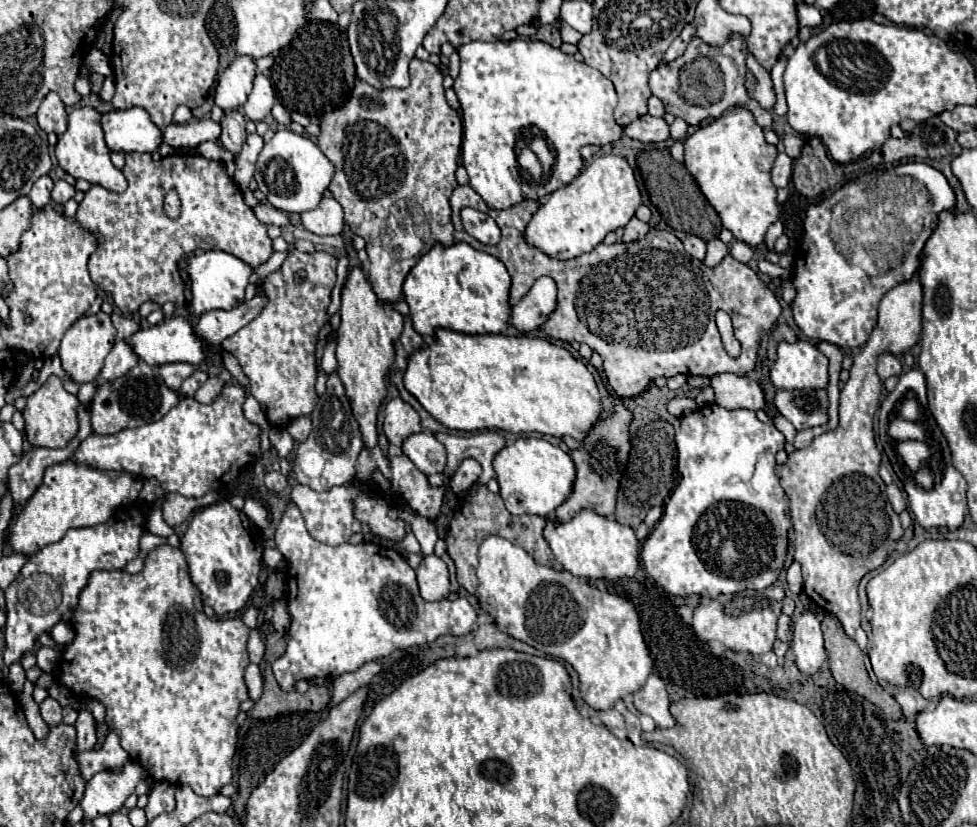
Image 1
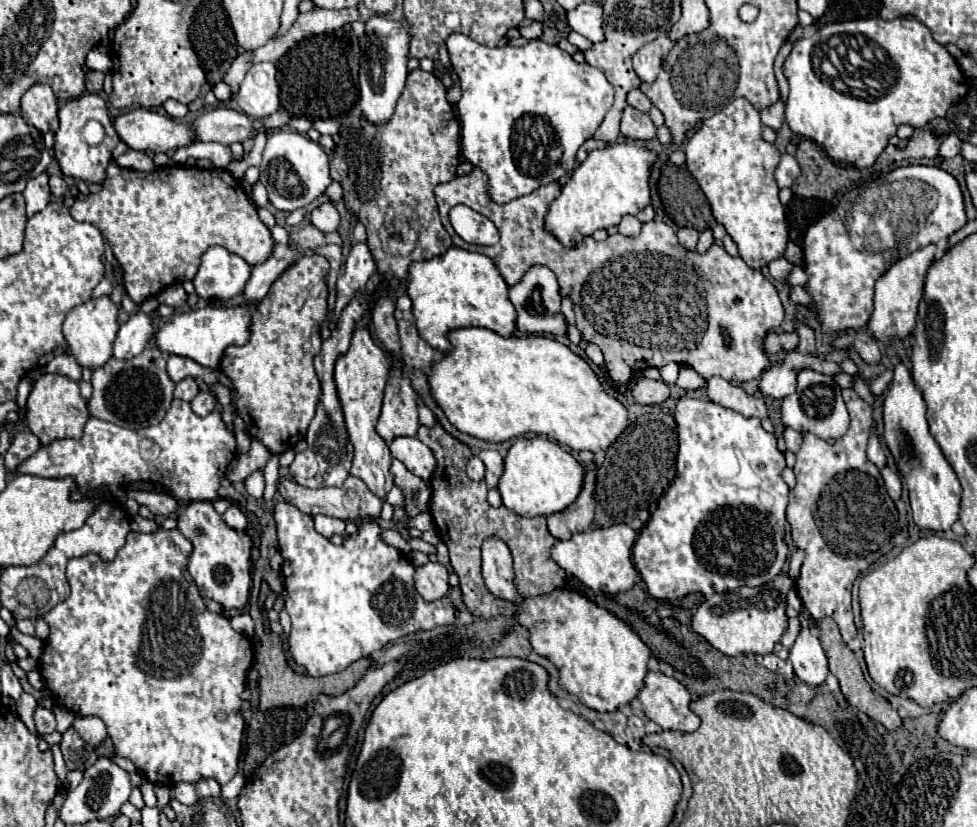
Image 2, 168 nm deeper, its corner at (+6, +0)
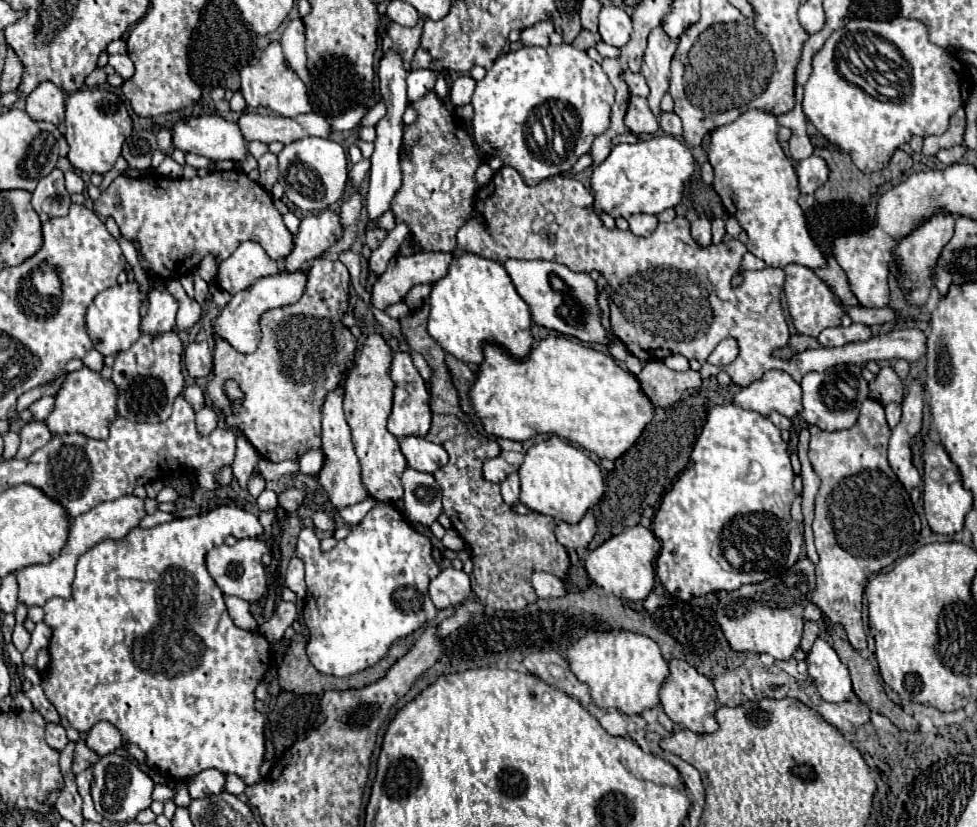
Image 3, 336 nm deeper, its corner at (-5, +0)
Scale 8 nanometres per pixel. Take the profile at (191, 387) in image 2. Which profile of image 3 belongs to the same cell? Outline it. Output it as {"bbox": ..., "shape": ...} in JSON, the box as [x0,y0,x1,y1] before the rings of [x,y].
{"bbox":[184,385,204,411],"shape":[[[190,385],[190,387],[184,389],[184,399],[190,401],[190,407],[194,411],[198,411],[204,405],[204,391],[200,387],[196,387],[196,385]]]}

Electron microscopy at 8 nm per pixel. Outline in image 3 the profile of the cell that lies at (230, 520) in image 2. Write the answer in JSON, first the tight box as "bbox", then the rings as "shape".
{"bbox":[40,507,270,785],"shape":[[[218,507],[216,511],[210,511],[208,515],[200,517],[186,517],[186,519],[172,519],[168,523],[156,525],[152,529],[132,529],[124,539],[120,541],[100,541],[92,549],[88,549],[76,565],[76,579],[72,583],[72,597],[70,599],[50,599],[44,605],[44,623],[52,629],[52,639],[48,645],[50,653],[50,665],[42,673],[44,679],[40,679],[40,685],[44,689],[44,695],[48,701],[58,709],[62,717],[68,719],[68,723],[76,731],[90,731],[92,725],[98,721],[110,721],[116,725],[122,733],[122,737],[130,743],[136,743],[148,759],[148,765],[158,767],[166,775],[170,775],[174,781],[188,781],[194,775],[198,775],[204,769],[218,769],[222,773],[236,773],[244,779],[246,785],[254,785],[262,779],[260,765],[264,761],[264,717],[254,709],[254,689],[262,681],[268,665],[270,665],[270,643],[260,635],[252,631],[244,631],[234,625],[232,617],[228,615],[224,593],[218,589],[214,579],[210,577],[204,557],[208,553],[208,547],[222,545],[228,535],[234,535],[236,539],[244,537],[256,537],[262,533],[262,525],[258,517],[252,513],[240,509],[240,507]]]}

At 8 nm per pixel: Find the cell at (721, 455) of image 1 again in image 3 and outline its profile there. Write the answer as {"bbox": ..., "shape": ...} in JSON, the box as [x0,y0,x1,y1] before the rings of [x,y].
{"bbox":[652,403,804,601],"shape":[[[732,403],[730,405],[710,407],[708,409],[708,421],[706,421],[704,431],[700,433],[696,445],[694,445],[694,451],[690,455],[688,467],[678,475],[678,479],[674,481],[670,491],[666,491],[666,495],[662,497],[662,501],[660,501],[658,509],[656,509],[654,521],[652,521],[652,531],[654,531],[654,535],[658,537],[658,541],[662,545],[662,549],[658,553],[658,559],[656,559],[656,575],[660,577],[664,589],[676,599],[690,601],[692,597],[700,597],[700,595],[706,595],[706,593],[712,593],[712,591],[732,591],[732,589],[738,589],[738,587],[742,587],[746,583],[760,583],[760,581],[764,581],[768,577],[774,577],[778,573],[782,573],[784,569],[790,569],[798,561],[798,555],[800,555],[802,543],[804,543],[800,525],[790,517],[790,505],[794,501],[792,483],[794,483],[794,473],[792,473],[792,467],[790,467],[788,445],[780,437],[780,429],[770,419],[766,419],[766,417],[754,413],[754,411],[740,409],[740,407],[732,405]]]}

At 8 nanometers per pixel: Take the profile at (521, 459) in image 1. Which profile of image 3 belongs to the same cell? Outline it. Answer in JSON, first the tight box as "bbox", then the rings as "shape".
{"bbox":[518,435,604,523],"shape":[[[556,435],[532,445],[518,473],[522,481],[520,501],[536,513],[566,523],[578,523],[586,515],[586,511],[600,501],[604,493],[604,479],[600,467],[584,451],[576,449],[574,445]]]}

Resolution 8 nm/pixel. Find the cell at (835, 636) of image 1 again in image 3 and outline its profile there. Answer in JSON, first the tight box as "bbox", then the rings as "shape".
{"bbox":[830,625,918,731],"shape":[[[834,625],[832,631],[830,631],[830,635],[834,639],[834,649],[836,649],[840,661],[850,669],[852,683],[854,683],[854,693],[858,695],[858,699],[862,703],[866,703],[870,707],[870,711],[888,717],[898,729],[902,729],[902,731],[914,731],[914,729],[918,729],[916,719],[912,715],[904,713],[902,707],[894,705],[888,699],[888,695],[884,693],[884,687],[876,679],[874,667],[870,665],[868,659],[864,659],[850,645],[850,641],[846,637],[846,631],[840,625]]]}

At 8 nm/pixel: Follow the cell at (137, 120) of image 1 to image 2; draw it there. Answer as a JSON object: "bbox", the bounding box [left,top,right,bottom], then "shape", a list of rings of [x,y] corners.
{"bbox":[113,109,193,153],"shape":[[[131,109],[113,119],[119,139],[135,151],[165,153],[193,143],[193,131],[187,123],[159,115],[149,109]]]}

